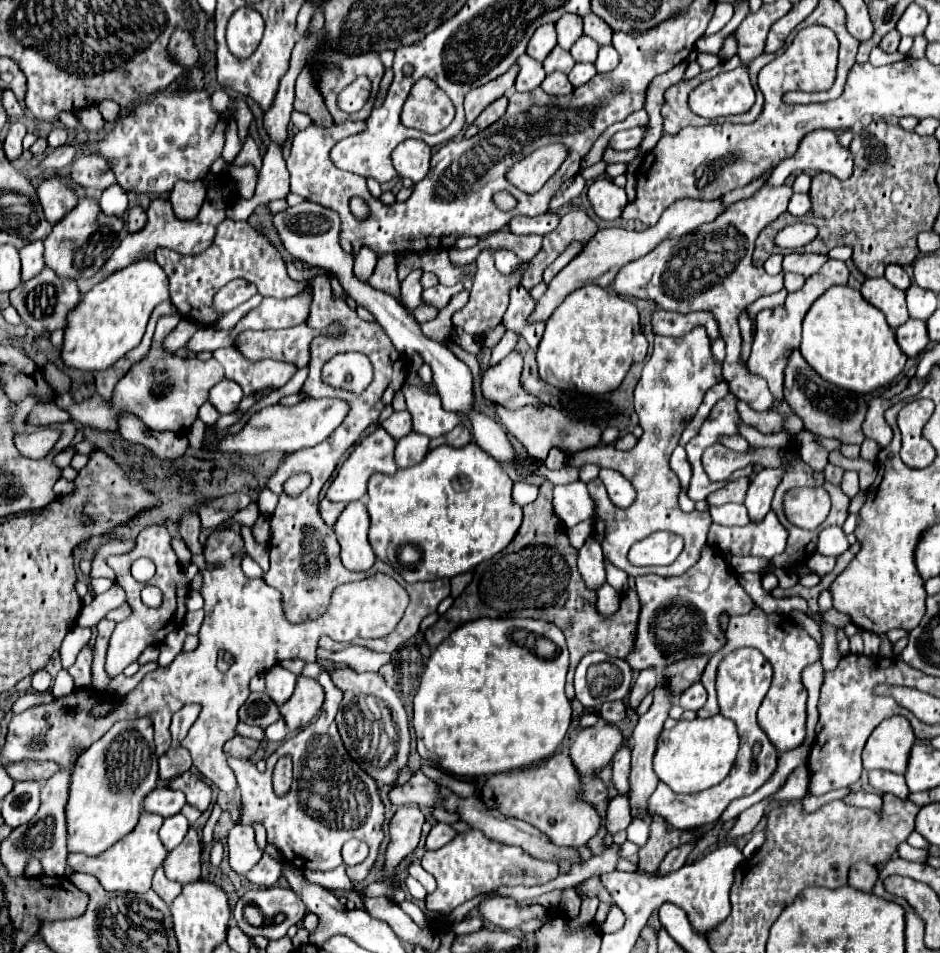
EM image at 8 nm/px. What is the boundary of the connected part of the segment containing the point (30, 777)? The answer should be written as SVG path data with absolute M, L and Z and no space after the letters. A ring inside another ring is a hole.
M20 761L6 767L6 773L14 781L46 781L46 777L52 777L60 767L54 761Z

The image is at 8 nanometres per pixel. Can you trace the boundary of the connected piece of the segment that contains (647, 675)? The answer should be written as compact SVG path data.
M644 669L638 675L638 679L636 679L636 683L634 683L632 691L630 691L630 703L628 705L638 707L638 703L644 699L644 695L648 691L652 691L656 687L656 683L658 683L658 669Z

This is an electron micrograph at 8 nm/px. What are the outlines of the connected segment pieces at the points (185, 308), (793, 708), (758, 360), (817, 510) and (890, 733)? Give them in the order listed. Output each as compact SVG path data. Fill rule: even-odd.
M226 219L218 227L218 237L212 247L208 247L200 255L180 255L172 249L156 249L154 251L158 265L166 271L170 281L170 301L178 307L180 315L190 321L198 321L202 325L214 325L218 315L210 309L212 297L220 287L230 283L232 279L246 279L258 287L258 293L264 297L286 299L302 293L310 283L296 283L288 277L286 265L280 253L262 237L256 229L252 229L246 221L230 221Z
M754 607L746 615L730 617L730 623L726 629L726 645L710 657L702 673L702 685L708 691L708 701L702 709L698 709L698 717L712 717L720 713L718 701L716 701L716 687L714 687L716 669L722 657L732 653L732 649L738 649L738 647L756 647L770 661L774 669L772 685L758 709L758 725L764 729L764 733L770 737L770 741L780 753L798 747L806 735L806 697L808 695L802 683L802 671L808 665L820 661L820 655L822 655L820 643L812 639L802 627L798 627L788 615L782 615L782 613L766 613L760 607Z
M828 259L824 263L824 267L814 273L812 277L806 279L804 287L788 293L786 303L782 307L776 309L764 309L756 315L756 331L754 331L754 345L752 345L752 353L750 359L746 363L748 371L754 375L760 375L768 381L770 393L774 395L776 401L782 401L782 377L784 377L784 369L786 369L786 361L790 359L790 353L794 353L794 349L800 347L800 325L802 319L806 315L806 311L810 309L810 305L824 293L828 291L832 285L846 285L848 283L848 267L844 261L834 261Z
M822 487L790 489L786 493L784 509L794 525L814 531L830 511L830 495Z
M894 715L890 719L884 719L866 741L862 753L864 769L882 769L904 775L908 767L908 755L914 743L916 737L906 717Z

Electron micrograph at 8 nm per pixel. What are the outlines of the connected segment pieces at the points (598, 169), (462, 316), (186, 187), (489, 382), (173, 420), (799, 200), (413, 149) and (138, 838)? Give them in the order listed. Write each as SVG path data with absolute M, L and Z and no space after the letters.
M599 161L598 163L582 170L580 174L586 181L597 179L599 176L604 175L607 164L604 161Z
M488 251L480 253L478 259L476 259L476 263L478 263L478 271L476 271L476 277L474 277L474 285L470 289L470 299L468 299L468 303L460 311L456 311L452 315L452 325L454 327L460 327L460 329L464 329L468 333L480 335L480 333L486 333L486 331L490 331L490 329L494 329L496 325L502 323L502 317L506 313L506 307L508 307L510 287L514 287L514 285L520 283L520 277L524 273L524 267L518 267L510 275L502 275L494 267L494 261L492 261L492 257L490 257Z
M178 181L170 191L170 203L176 217L194 219L206 197L204 181Z
M512 351L500 363L490 367L482 377L482 395L488 401L500 403L508 409L518 409L524 405L536 405L538 399L528 395L520 387L522 355Z
M168 315L158 317L150 351L140 361L136 361L130 367L130 371L118 381L114 397L110 401L94 397L94 401L86 399L77 403L68 393L58 393L54 403L66 409L72 421L106 429L106 431L116 431L116 411L128 409L130 413L136 413L146 423L148 429L154 429L154 431L170 429L176 433L188 433L192 421L198 415L200 405L208 401L210 389L224 379L224 369L222 365L218 365L218 361L200 361L196 357L180 357L164 349L162 341L166 341L168 333L174 331L178 321L180 317L168 317Z
M792 195L788 203L788 211L792 215L806 215L810 211L810 199L808 195Z
M406 139L392 151L394 169L402 179L412 179L414 183L422 181L430 169L430 147L420 139Z
M142 811L142 817L140 817L138 825L134 827L134 831L128 833L122 841L118 841L118 845L114 845L106 853L100 853L98 857L88 857L82 853L68 855L68 867L72 867L78 873L94 875L106 891L146 893L150 889L154 871L164 863L164 859L168 855L168 851L164 849L164 845L158 839L158 829L160 829L162 821L164 819L160 815L152 815L152 813Z

